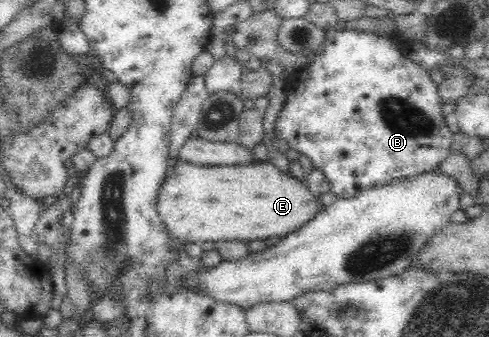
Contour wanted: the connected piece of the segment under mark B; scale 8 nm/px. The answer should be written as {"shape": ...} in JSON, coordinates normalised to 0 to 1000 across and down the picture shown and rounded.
{"shape":[[[685,89],[667,95],[665,125],[652,136],[652,148],[644,157],[644,178],[620,199],[620,208],[603,226],[595,226],[591,249],[581,255],[581,279],[585,297],[577,326],[562,362],[560,412],[587,421],[593,439],[607,445],[613,457],[624,457],[638,481],[638,493],[654,504],[675,546],[675,567],[697,582],[726,582],[732,570],[746,561],[767,558],[779,546],[791,546],[800,534],[824,534],[836,522],[853,522],[869,510],[885,507],[890,499],[918,463],[920,427],[928,401],[920,386],[924,353],[910,350],[904,341],[904,315],[908,303],[896,276],[896,252],[883,240],[873,205],[861,193],[847,187],[836,175],[838,128],[804,116],[802,107],[775,107],[759,95],[742,95],[730,89]]]}

